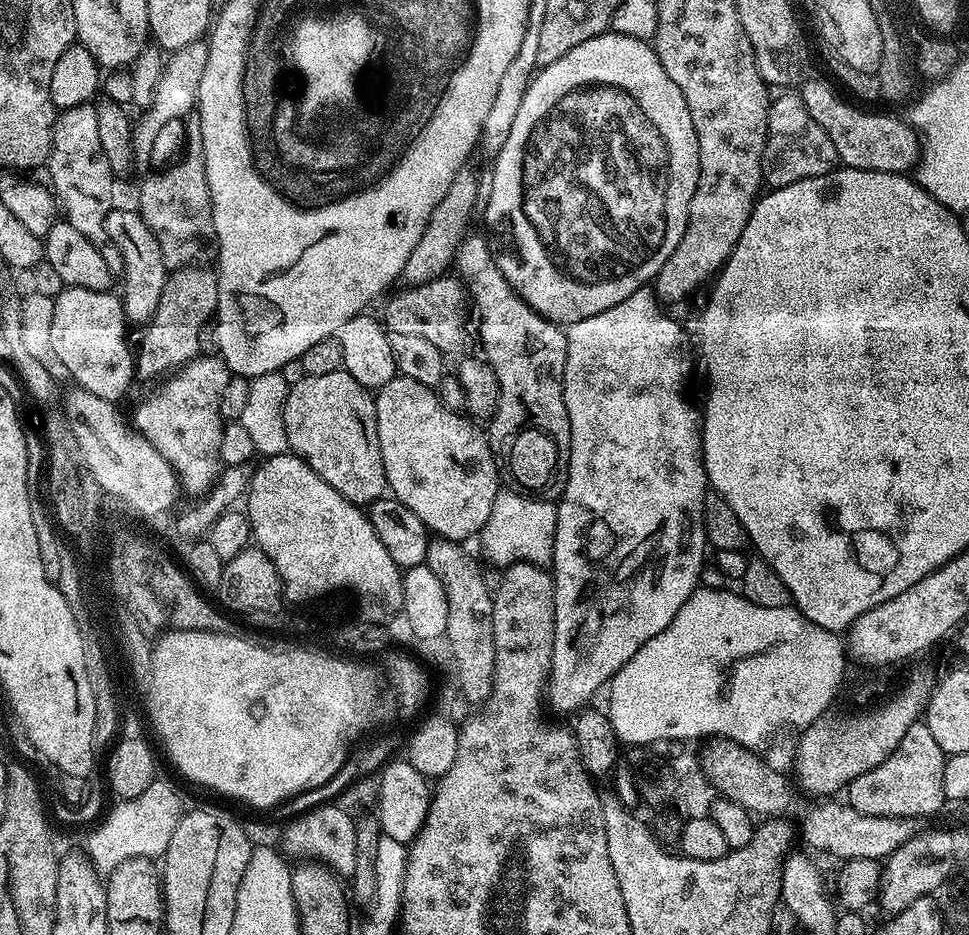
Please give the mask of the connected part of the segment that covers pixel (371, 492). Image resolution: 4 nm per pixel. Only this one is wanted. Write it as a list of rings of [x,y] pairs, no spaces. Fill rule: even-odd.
[[[343,370],[334,374],[305,376],[289,387],[284,428],[288,447],[342,498],[357,506],[370,506],[389,491],[386,470],[376,433],[376,401],[373,393]]]

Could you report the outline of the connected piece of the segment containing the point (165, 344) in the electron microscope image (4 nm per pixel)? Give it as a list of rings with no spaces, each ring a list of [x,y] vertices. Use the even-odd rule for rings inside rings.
[[[208,266],[177,268],[165,279],[158,306],[147,321],[148,329],[140,340],[134,356],[137,377],[152,380],[155,376],[167,377],[201,355],[200,335],[216,315],[218,282],[216,272]],[[168,372],[168,373],[167,373]]]

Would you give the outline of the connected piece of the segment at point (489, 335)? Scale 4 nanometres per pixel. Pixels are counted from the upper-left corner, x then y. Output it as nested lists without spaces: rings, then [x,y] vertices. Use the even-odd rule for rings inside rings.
[[[465,235],[464,240],[460,243],[460,248],[456,251],[454,259],[455,271],[458,273],[459,279],[462,281],[463,287],[466,289],[467,295],[470,297],[470,304],[476,307],[476,316],[480,319],[480,348],[483,359],[488,361],[488,365],[494,370],[494,374],[498,374],[498,406],[496,413],[492,415],[492,419],[487,421],[486,435],[488,444],[492,447],[492,454],[496,458],[496,463],[502,473],[503,479],[508,480],[516,492],[532,497],[539,501],[555,501],[557,498],[563,497],[564,487],[568,481],[568,463],[570,462],[570,418],[566,410],[566,402],[564,401],[564,367],[566,366],[566,354],[568,353],[568,337],[565,329],[561,325],[555,324],[553,320],[538,313],[512,288],[510,282],[502,274],[502,270],[496,265],[496,257],[492,255],[492,249],[489,241],[484,240],[480,236]]]

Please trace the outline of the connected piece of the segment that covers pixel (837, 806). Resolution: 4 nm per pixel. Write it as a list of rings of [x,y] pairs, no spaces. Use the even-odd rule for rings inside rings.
[[[816,798],[812,805],[800,816],[798,832],[804,835],[811,851],[829,852],[837,856],[837,861],[857,860],[870,858],[871,860],[885,861],[902,842],[906,842],[918,830],[916,820],[910,818],[890,818],[889,816],[867,816],[854,810],[840,798]]]

